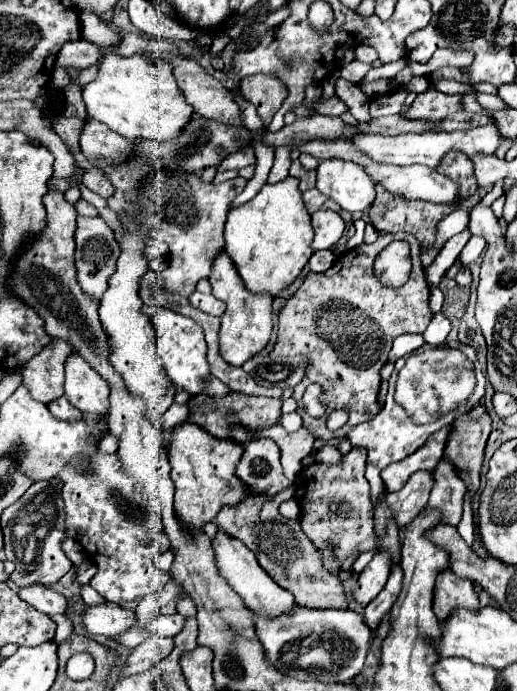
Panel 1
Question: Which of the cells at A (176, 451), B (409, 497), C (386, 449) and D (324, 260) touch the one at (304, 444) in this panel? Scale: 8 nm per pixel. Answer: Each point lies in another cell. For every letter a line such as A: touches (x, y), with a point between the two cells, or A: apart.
A: touches (239, 441)
B: apart
C: apart
D: apart

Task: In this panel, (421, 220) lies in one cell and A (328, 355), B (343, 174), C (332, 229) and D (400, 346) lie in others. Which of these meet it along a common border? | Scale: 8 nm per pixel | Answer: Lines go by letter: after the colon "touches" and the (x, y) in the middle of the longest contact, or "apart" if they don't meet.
A: touches (404, 232)
B: touches (374, 199)
C: apart
D: apart

